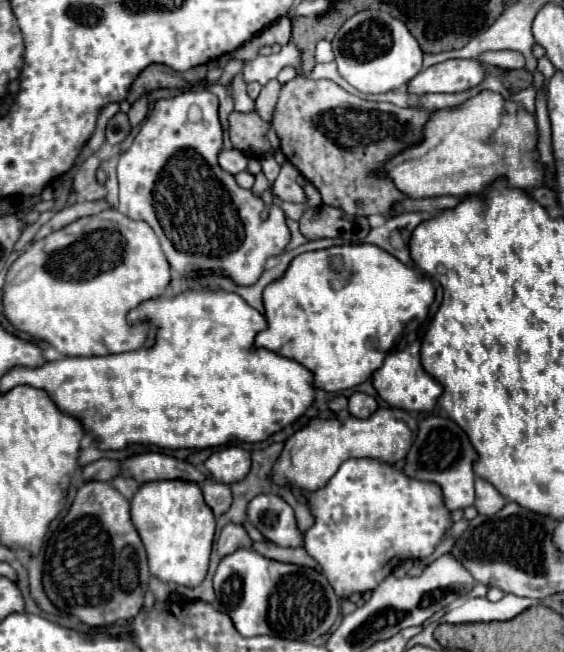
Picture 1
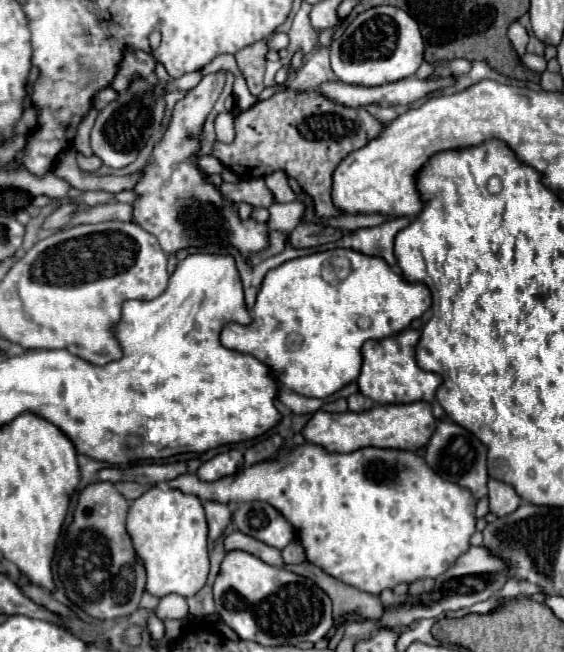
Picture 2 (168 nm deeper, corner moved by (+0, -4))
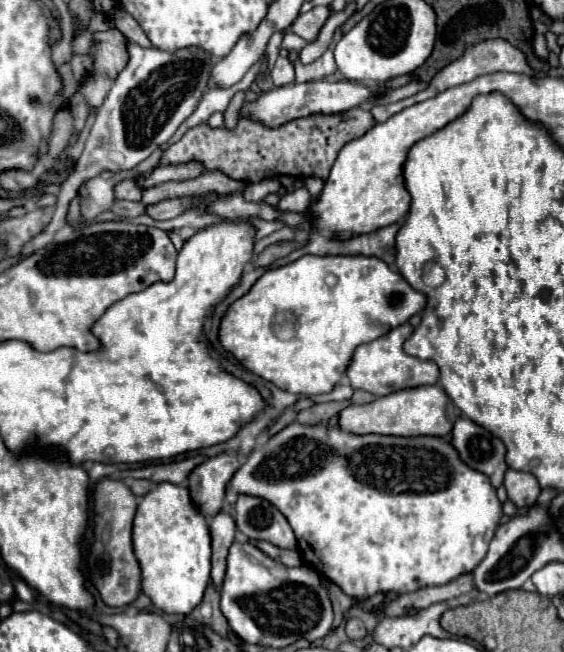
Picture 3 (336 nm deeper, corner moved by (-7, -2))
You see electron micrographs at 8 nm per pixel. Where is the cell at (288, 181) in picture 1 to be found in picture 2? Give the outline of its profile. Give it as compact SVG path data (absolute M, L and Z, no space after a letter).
M224 72L208 74L200 80L196 88L192 88L180 102L176 102L164 136L154 144L148 164L142 168L140 178L132 188L132 192L136 194L136 200L132 204L114 202L78 210L68 222L68 228L106 220L132 220L134 206L134 222L150 234L154 234L168 256L186 248L208 250L216 246L236 248L246 262L252 262L252 254L258 254L260 250L268 248L268 224L258 222L254 218L240 220L236 206L240 202L248 202L256 208L270 208L274 204L274 194L268 190L264 178L250 178L242 180L240 184L222 184L218 190L218 186L210 184L208 174L198 166L200 134L204 130L204 120L210 114L216 98L220 96L222 86Z

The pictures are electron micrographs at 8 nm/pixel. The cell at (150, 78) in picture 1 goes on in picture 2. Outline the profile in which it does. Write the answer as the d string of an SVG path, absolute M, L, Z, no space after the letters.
M126 50L120 70L112 82L112 88L116 92L124 92L124 90L128 90L132 80L148 78L154 70L156 70L156 60L152 54L146 54L140 50Z

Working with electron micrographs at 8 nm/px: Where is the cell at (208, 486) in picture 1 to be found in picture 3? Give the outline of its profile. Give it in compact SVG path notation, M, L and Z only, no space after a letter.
M219 512L209 520L209 532L211 532L211 546L213 546L213 558L211 558L211 582L219 590L223 576L225 576L225 560L229 546L233 544L235 534L235 520L229 512Z

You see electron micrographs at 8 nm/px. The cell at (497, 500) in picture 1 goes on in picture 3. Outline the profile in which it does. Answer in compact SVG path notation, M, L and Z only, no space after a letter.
M507 470L505 488L507 488L509 500L513 500L517 508L535 504L537 496L541 494L541 486L537 478L529 472L519 472L519 470Z

